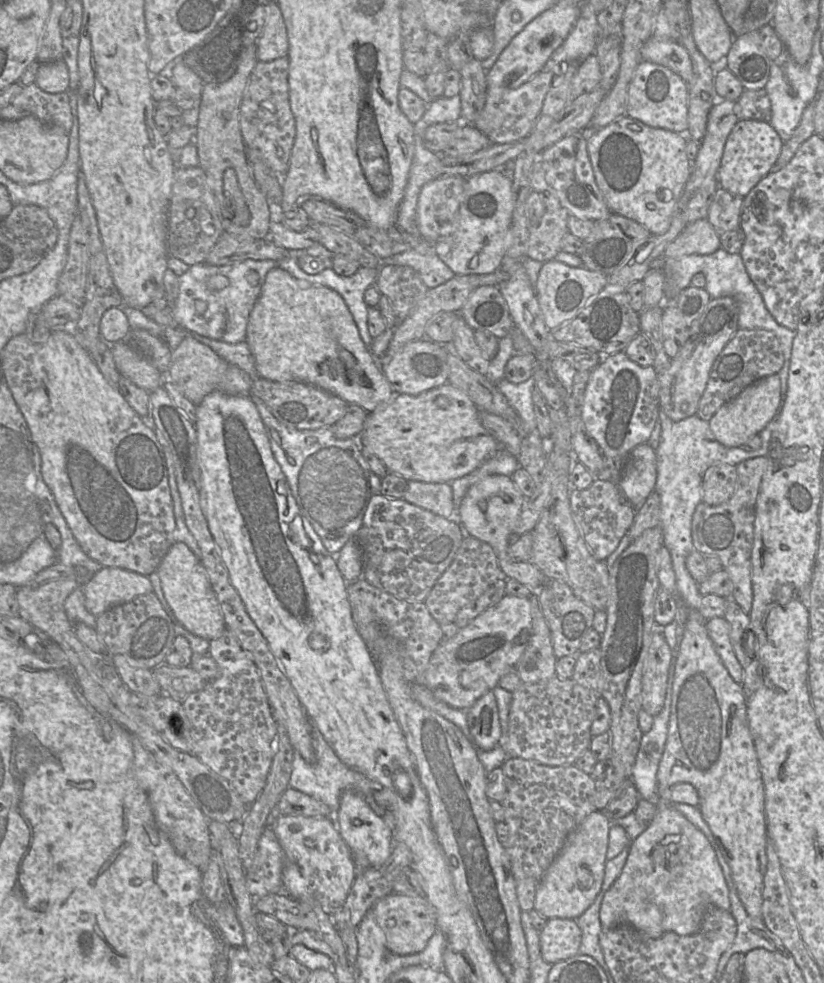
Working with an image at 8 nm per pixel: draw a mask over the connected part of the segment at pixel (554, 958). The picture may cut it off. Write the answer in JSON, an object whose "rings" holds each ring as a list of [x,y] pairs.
{"rings":[[[551,918],[539,932],[542,958],[553,965],[579,954],[581,930],[575,919]]]}

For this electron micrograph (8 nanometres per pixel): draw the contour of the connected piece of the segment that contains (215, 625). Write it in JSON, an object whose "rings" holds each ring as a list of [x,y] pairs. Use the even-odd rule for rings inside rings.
{"rings":[[[176,541],[162,558],[156,572],[167,603],[185,629],[209,642],[223,634],[225,622],[207,572],[187,545]]]}

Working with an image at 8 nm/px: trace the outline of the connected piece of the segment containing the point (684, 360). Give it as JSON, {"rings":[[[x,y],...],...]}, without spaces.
{"rings":[[[732,297],[711,299],[703,314],[688,328],[688,339],[668,367],[658,373],[660,409],[673,421],[696,415],[711,367],[738,328],[738,305]]]}

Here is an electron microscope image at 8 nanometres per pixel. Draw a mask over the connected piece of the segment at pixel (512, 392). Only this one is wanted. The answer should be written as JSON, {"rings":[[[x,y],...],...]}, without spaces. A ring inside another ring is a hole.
{"rings":[[[533,375],[518,384],[511,383],[505,378],[494,384],[518,414],[524,426],[524,431],[535,432],[536,421],[532,402],[532,392],[535,385]]]}

